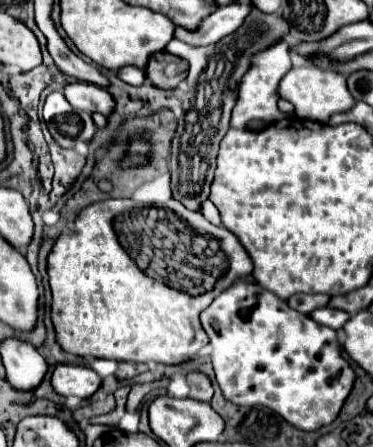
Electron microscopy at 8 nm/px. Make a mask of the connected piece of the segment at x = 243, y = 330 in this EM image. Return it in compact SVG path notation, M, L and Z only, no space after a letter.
M243 281L225 289L201 313L201 323L213 347L215 379L227 401L269 407L303 431L315 431L335 421L355 373L341 357L333 329L291 309L285 299L261 285Z

